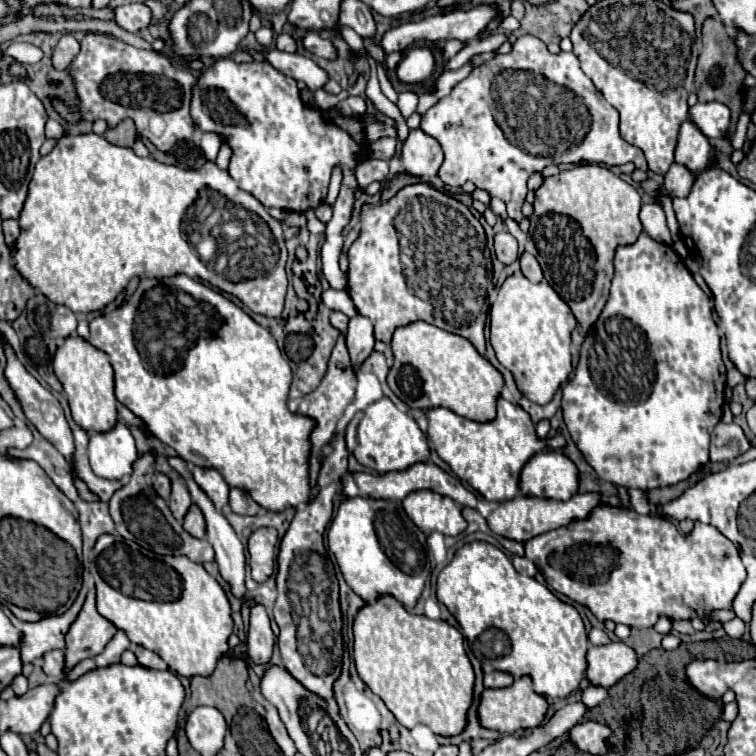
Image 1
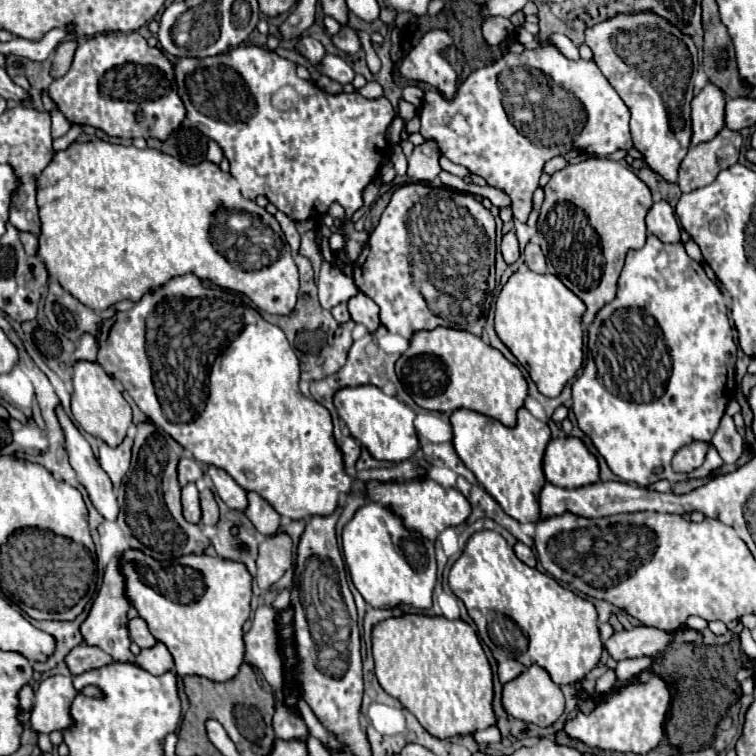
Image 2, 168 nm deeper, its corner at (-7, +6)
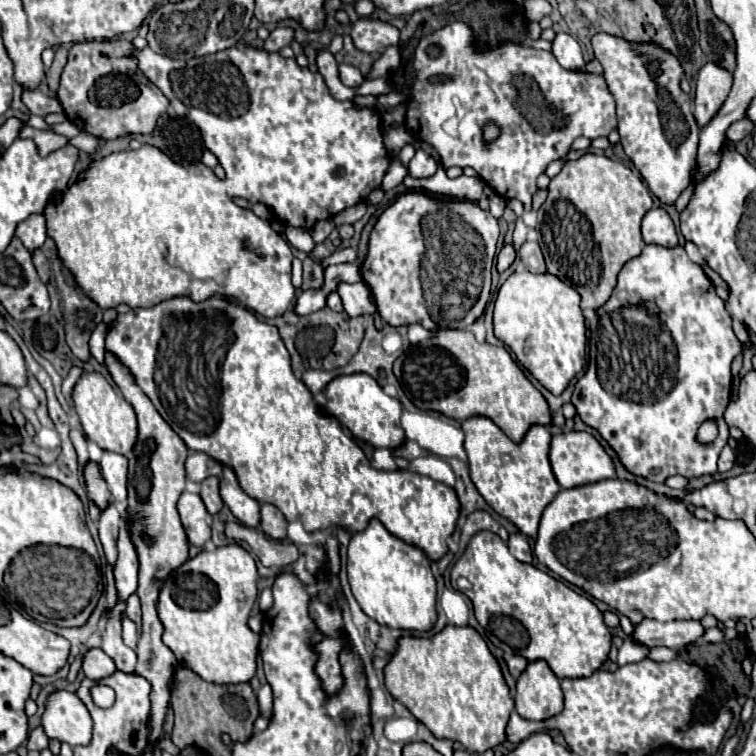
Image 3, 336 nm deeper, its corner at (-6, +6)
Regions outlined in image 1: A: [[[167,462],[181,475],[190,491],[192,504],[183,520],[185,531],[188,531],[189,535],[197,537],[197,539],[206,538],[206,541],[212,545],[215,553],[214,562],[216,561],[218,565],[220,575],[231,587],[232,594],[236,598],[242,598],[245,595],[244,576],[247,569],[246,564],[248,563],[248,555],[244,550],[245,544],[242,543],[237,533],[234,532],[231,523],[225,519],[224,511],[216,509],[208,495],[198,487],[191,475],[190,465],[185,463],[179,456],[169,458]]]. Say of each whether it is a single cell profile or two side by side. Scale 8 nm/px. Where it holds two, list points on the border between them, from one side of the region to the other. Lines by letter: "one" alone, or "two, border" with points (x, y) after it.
A: two, border (192, 502), (201, 510), (205, 520), (205, 537)

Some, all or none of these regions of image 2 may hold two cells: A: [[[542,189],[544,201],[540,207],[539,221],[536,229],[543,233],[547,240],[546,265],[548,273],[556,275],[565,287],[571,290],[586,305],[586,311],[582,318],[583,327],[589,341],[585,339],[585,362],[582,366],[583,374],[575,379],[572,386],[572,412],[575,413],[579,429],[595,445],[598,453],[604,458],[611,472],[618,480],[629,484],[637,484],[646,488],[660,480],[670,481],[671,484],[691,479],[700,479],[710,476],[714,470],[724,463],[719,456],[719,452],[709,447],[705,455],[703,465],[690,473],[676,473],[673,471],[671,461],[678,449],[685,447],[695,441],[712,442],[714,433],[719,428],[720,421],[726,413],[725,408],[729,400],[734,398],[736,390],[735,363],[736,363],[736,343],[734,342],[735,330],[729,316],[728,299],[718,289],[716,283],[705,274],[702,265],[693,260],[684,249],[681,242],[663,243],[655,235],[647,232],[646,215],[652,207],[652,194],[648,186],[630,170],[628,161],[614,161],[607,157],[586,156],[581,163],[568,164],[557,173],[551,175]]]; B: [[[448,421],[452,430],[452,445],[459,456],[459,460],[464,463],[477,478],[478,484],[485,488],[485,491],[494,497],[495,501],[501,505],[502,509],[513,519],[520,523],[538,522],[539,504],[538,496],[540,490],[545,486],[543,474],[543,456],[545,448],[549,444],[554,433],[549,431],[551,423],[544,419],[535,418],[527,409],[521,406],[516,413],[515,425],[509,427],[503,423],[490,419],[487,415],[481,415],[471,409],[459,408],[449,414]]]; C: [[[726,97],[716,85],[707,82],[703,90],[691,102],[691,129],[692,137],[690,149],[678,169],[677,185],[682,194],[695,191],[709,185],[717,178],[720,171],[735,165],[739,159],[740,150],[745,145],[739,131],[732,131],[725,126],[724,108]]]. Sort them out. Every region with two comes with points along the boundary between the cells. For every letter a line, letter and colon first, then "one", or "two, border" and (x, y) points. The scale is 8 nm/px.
A: two, border (647, 233), (644, 245), (631, 249), (625, 255), (614, 297), (596, 313), (586, 328)
B: one
C: two, border (724, 125), (711, 140), (690, 146)

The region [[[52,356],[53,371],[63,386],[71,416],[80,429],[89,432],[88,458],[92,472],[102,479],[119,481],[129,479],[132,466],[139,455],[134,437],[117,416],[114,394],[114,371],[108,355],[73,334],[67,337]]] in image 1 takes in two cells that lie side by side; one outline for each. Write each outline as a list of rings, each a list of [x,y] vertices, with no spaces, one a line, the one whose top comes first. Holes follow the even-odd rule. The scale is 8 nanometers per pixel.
[[[73,334],[67,337],[52,356],[53,371],[63,386],[71,416],[80,429],[89,433],[104,433],[113,429],[119,418],[114,394],[114,371],[108,355],[90,345],[87,340]]]
[[[121,421],[110,431],[89,433],[87,453],[92,472],[97,477],[121,483],[129,479],[139,455],[132,432]]]

